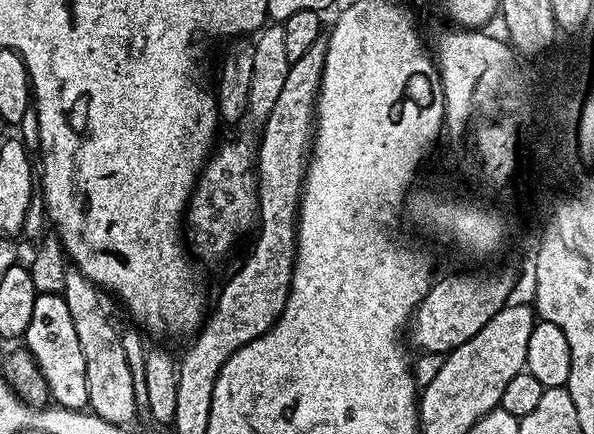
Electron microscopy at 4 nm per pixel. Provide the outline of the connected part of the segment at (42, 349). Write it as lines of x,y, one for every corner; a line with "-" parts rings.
41,291
34,302
30,326
26,326
22,344
45,376
51,399
61,408
84,410
89,407
86,384
86,361
82,356
77,331
63,295

